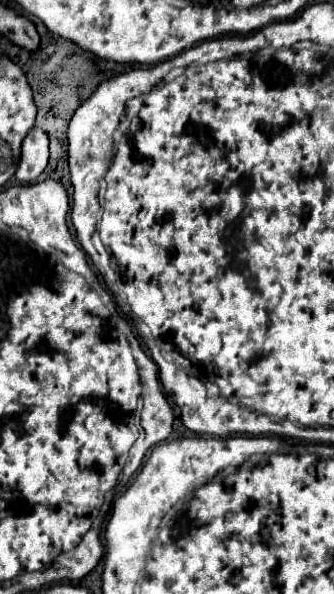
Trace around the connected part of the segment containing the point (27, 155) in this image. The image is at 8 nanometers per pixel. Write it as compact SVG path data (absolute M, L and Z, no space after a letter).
M31 129L21 145L21 161L17 167L17 181L33 183L47 167L49 161L49 141L47 133L41 129Z

